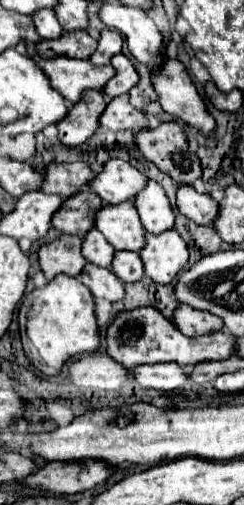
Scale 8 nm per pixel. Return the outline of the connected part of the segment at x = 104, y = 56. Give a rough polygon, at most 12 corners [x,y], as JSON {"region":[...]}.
{"region":[[102,30],[90,62],[104,66],[122,50],[122,34]]}

